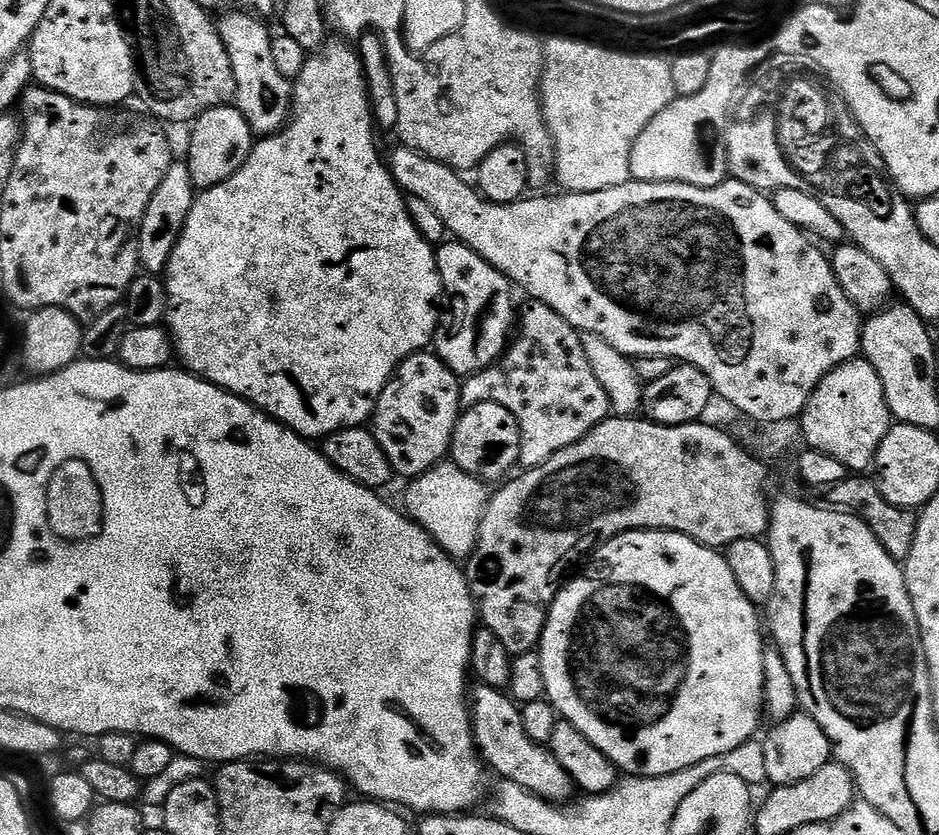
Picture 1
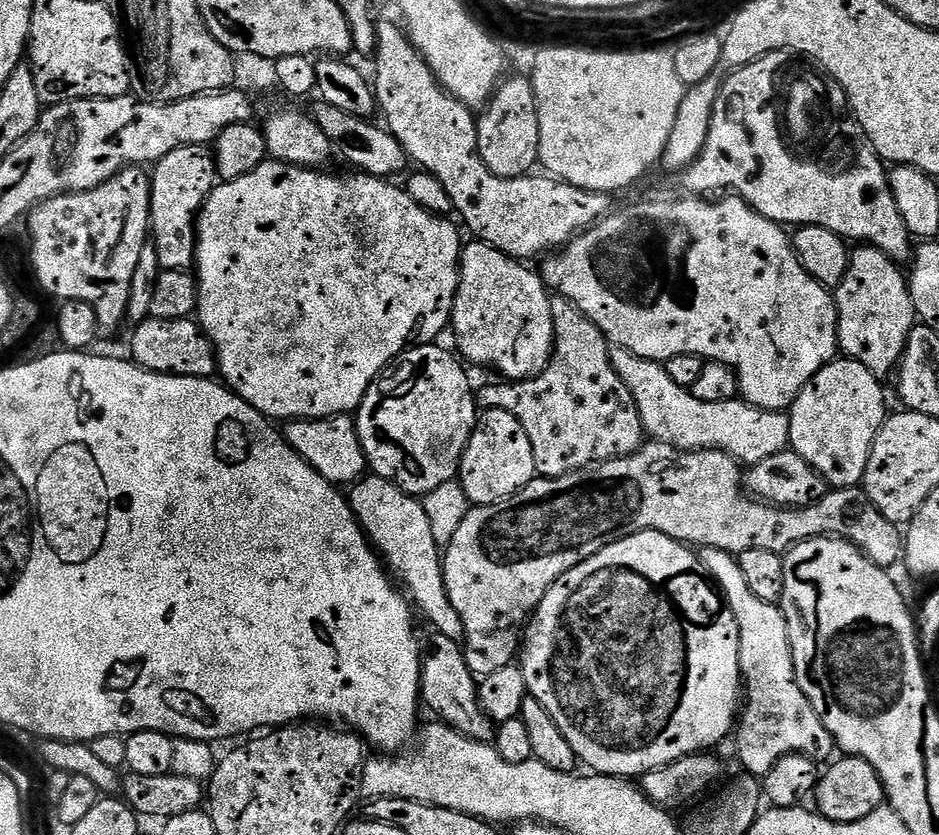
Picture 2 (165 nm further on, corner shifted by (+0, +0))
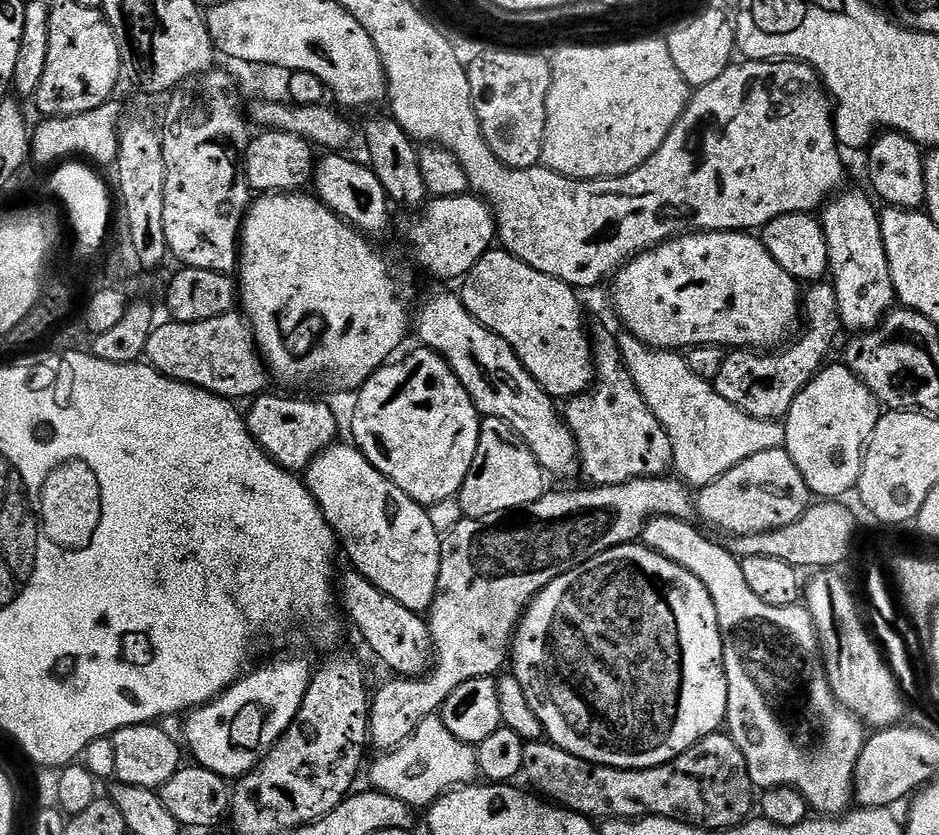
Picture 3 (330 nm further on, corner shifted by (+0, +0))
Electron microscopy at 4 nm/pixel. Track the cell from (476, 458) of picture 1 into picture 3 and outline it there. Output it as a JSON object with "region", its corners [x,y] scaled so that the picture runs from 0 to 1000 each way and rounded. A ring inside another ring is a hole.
{"region":[[[517,498],[511,505],[509,539],[505,544],[501,568],[496,568],[496,577],[492,577],[488,598],[495,619],[501,623],[522,620],[522,616],[550,613],[573,601],[573,596],[579,593],[579,574],[579,562],[557,525],[542,508],[535,505],[535,501]]]}

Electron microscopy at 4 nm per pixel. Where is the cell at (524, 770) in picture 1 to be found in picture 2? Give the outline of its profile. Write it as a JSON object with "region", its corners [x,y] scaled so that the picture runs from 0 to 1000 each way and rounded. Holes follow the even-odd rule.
{"region":[[[468,759],[454,771],[447,796],[447,836],[450,847],[461,853],[465,863],[480,869],[486,877],[514,891],[528,885],[529,868],[513,850],[508,811],[504,810],[494,787],[493,775],[487,768]]]}

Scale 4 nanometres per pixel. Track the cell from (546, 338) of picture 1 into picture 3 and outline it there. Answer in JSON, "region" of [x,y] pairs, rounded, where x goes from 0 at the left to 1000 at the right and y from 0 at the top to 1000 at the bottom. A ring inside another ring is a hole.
{"region":[[[632,392],[628,406],[633,432],[633,459],[625,469],[608,475],[602,483],[605,485],[599,489],[599,502],[613,527],[617,564],[623,565],[630,574],[627,576],[635,582],[654,582],[672,575],[712,569],[718,560],[716,554],[718,539],[714,534],[714,525],[699,497],[692,491],[692,486],[688,486],[688,477],[684,477],[679,462],[675,462],[675,453],[671,453],[671,443],[665,437],[660,423],[657,399],[652,399],[647,393]]]}

